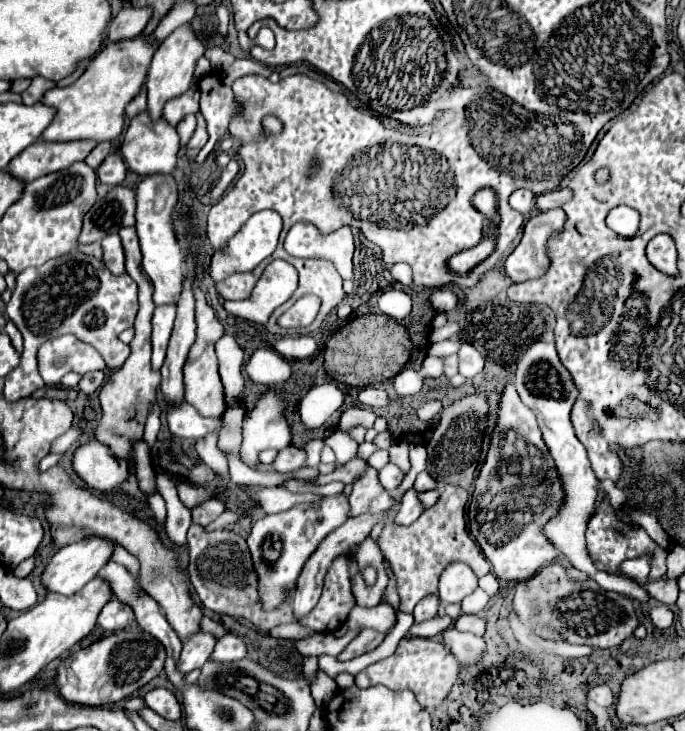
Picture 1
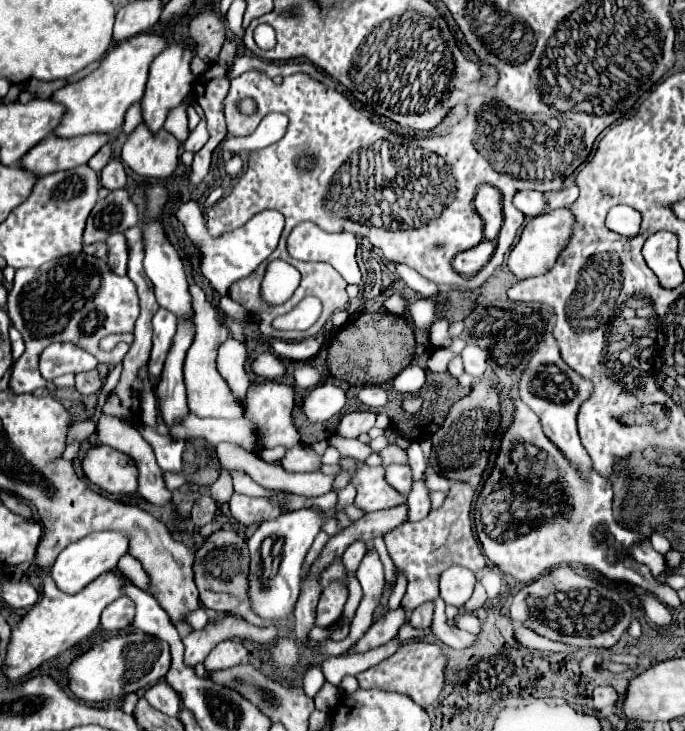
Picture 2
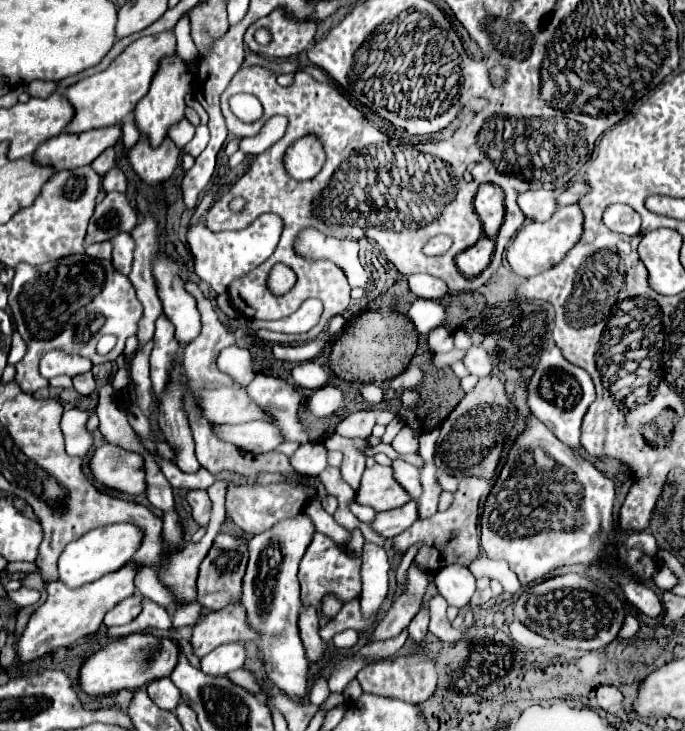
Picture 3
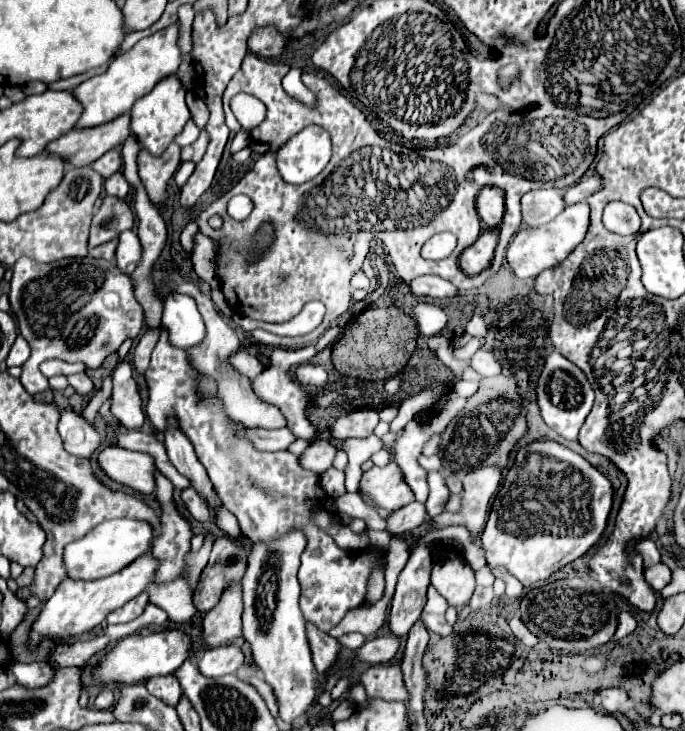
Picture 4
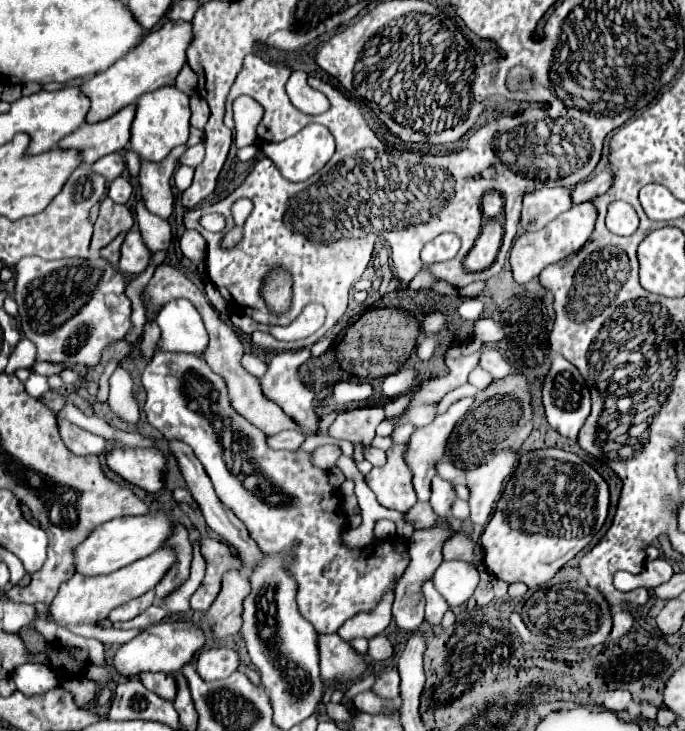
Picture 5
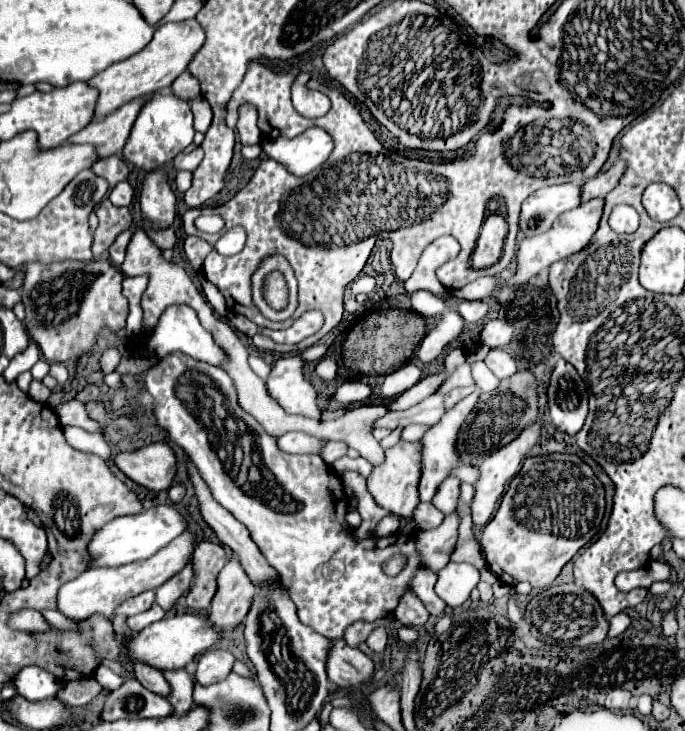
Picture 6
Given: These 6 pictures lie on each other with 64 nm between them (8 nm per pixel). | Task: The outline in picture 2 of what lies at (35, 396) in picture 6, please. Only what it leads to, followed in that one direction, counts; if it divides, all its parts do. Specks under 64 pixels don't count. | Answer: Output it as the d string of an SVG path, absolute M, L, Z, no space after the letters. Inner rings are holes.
M70 254L48 262L42 272L44 282L40 282L38 276L32 276L32 272L26 268L16 270L14 284L8 294L8 316L26 344L26 352L12 366L10 388L16 394L30 394L48 384L38 372L38 356L56 340L72 342L86 352L92 352L98 362L108 366L118 364L128 352L128 344L118 342L114 350L102 352L98 342L108 334L134 332L134 322L140 316L136 286L132 280L128 280L128 276L116 276L112 268L108 268L106 260L96 260L96 256L88 254ZM40 288L44 288L42 294Z

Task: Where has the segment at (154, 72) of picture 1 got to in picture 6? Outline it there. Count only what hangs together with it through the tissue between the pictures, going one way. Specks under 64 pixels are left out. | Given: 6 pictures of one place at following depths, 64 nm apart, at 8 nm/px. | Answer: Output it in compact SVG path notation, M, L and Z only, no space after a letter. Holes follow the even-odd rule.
M156 92L140 110L132 126L130 138L126 140L126 146L122 150L122 156L134 168L150 172L166 166L178 154L182 154L194 142L194 134L196 130L194 130L194 116L192 116L190 104L184 100L178 100L168 92Z

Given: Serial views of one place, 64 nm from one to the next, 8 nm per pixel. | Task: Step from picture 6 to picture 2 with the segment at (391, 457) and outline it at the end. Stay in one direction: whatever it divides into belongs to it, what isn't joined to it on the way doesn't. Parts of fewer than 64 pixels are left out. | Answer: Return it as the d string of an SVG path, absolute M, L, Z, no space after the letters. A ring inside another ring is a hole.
M362 466L354 478L352 484L356 486L356 500L354 506L374 512L384 508L394 508L406 502L406 496L396 492L388 482L384 482L384 466Z

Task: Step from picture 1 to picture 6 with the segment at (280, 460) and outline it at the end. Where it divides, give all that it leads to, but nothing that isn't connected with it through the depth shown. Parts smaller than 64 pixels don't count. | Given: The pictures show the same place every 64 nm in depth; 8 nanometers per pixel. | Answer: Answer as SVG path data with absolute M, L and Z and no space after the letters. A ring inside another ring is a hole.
M328 442L326 446L324 446L324 450L322 450L322 460L326 462L326 464L332 464L334 460L338 460L338 458L342 458L344 454L346 454L346 450L348 450L348 446L344 444L344 442Z

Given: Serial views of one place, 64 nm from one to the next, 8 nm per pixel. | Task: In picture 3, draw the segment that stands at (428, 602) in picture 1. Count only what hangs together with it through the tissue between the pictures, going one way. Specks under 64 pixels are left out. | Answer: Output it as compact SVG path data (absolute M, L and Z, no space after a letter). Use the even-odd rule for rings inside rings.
M424 606L424 608L414 616L414 620L410 622L408 634L410 634L410 640L412 640L416 646L422 646L422 644L426 642L426 634L428 634L428 608L426 608L426 606Z

